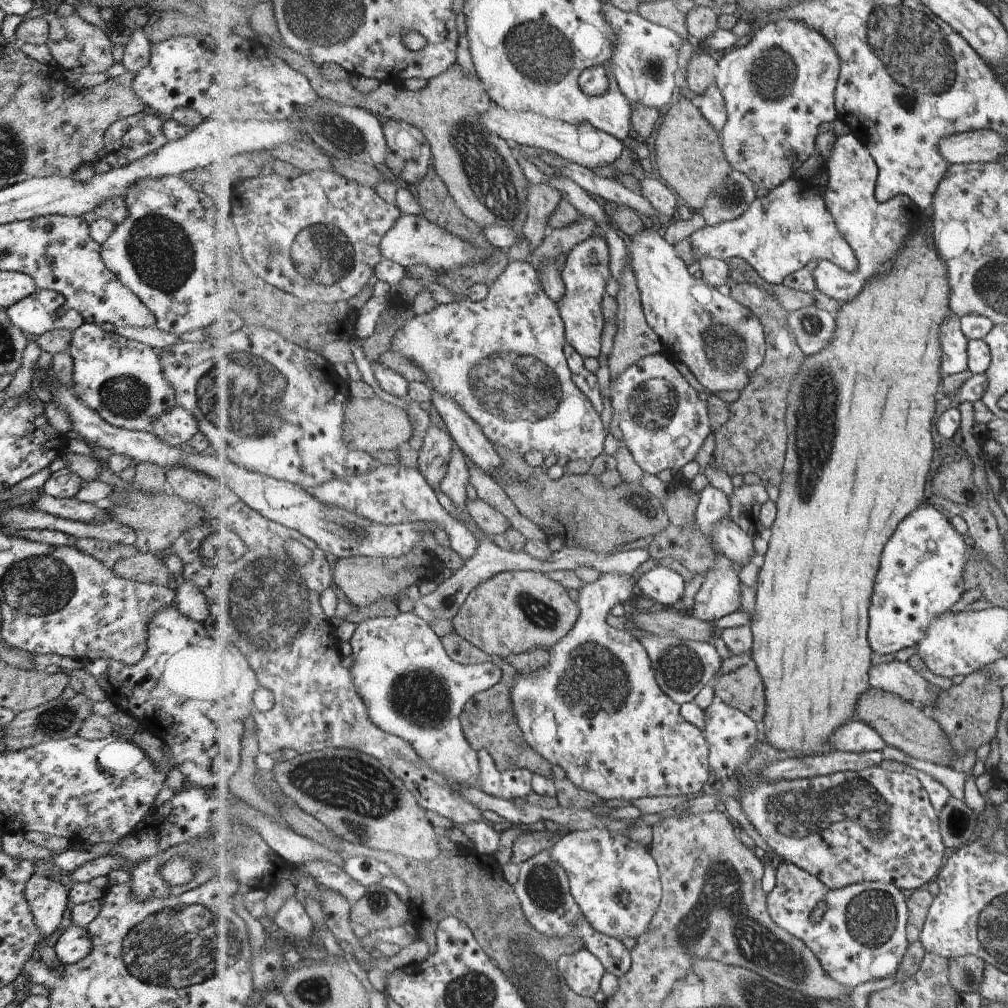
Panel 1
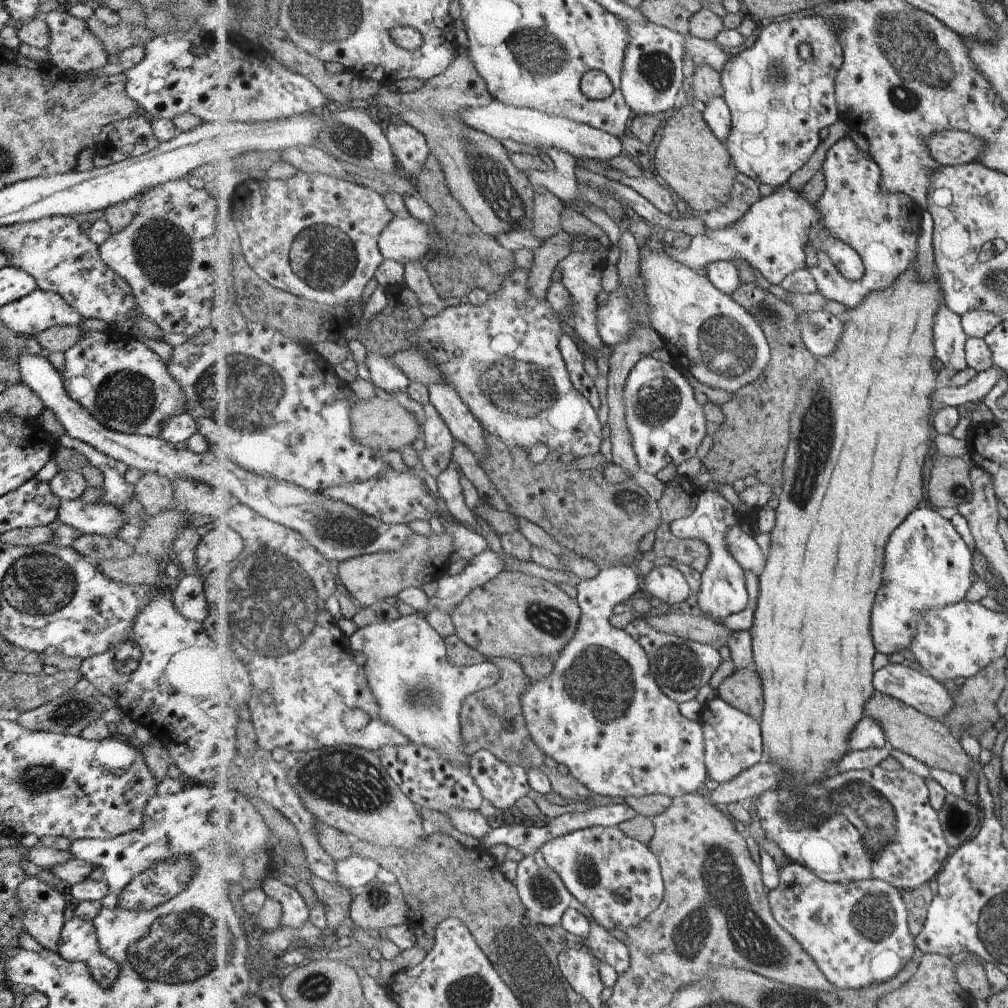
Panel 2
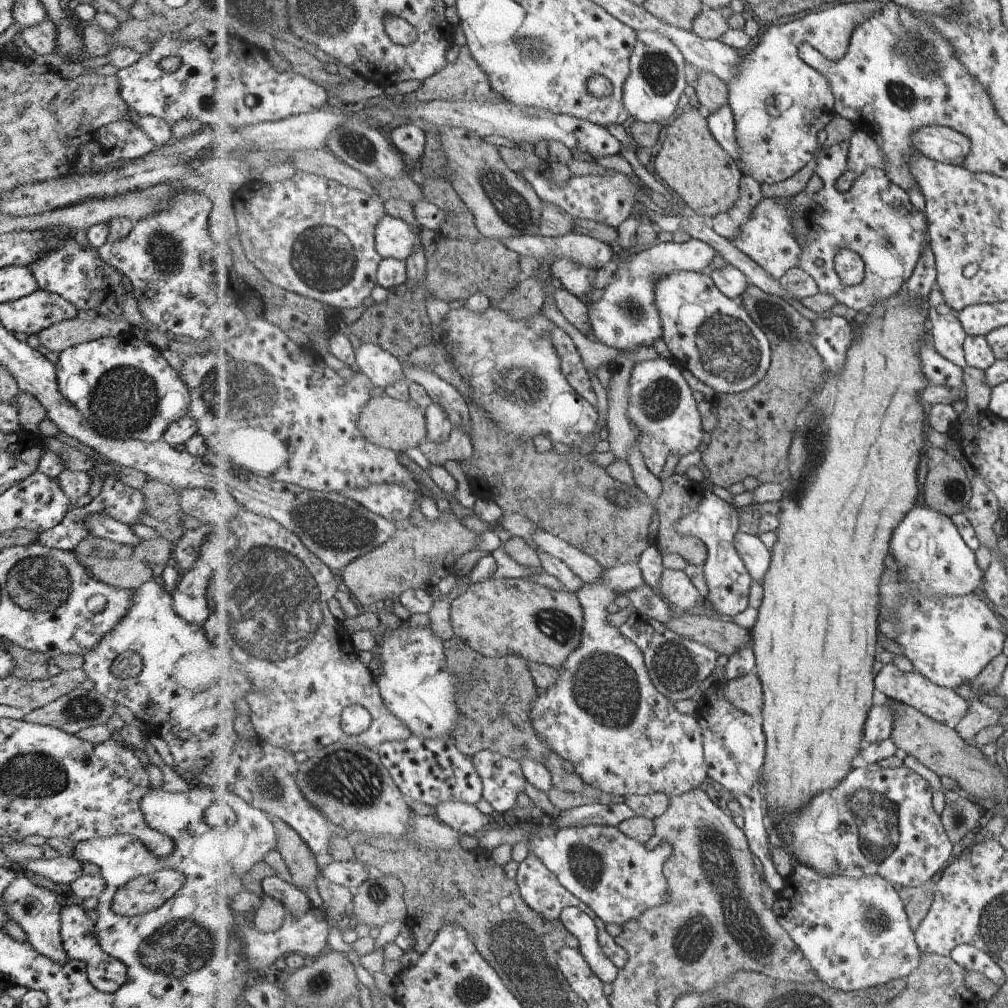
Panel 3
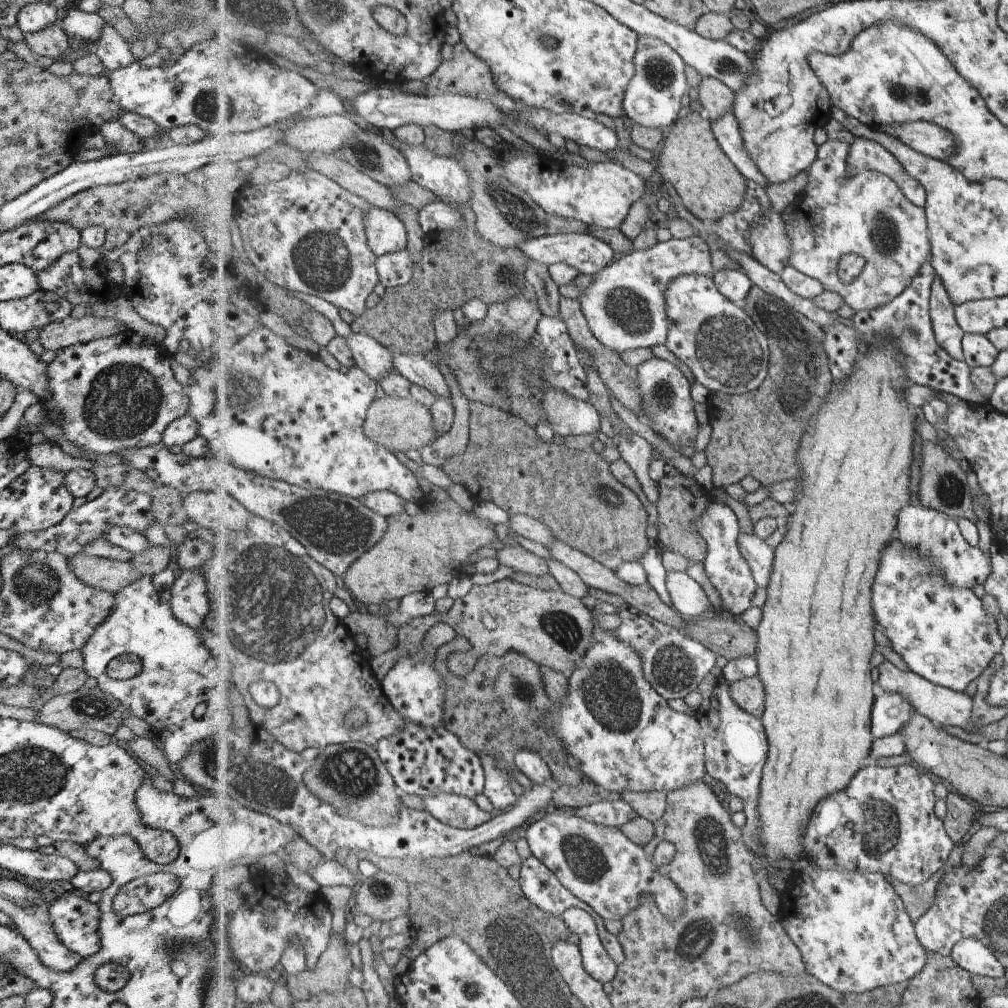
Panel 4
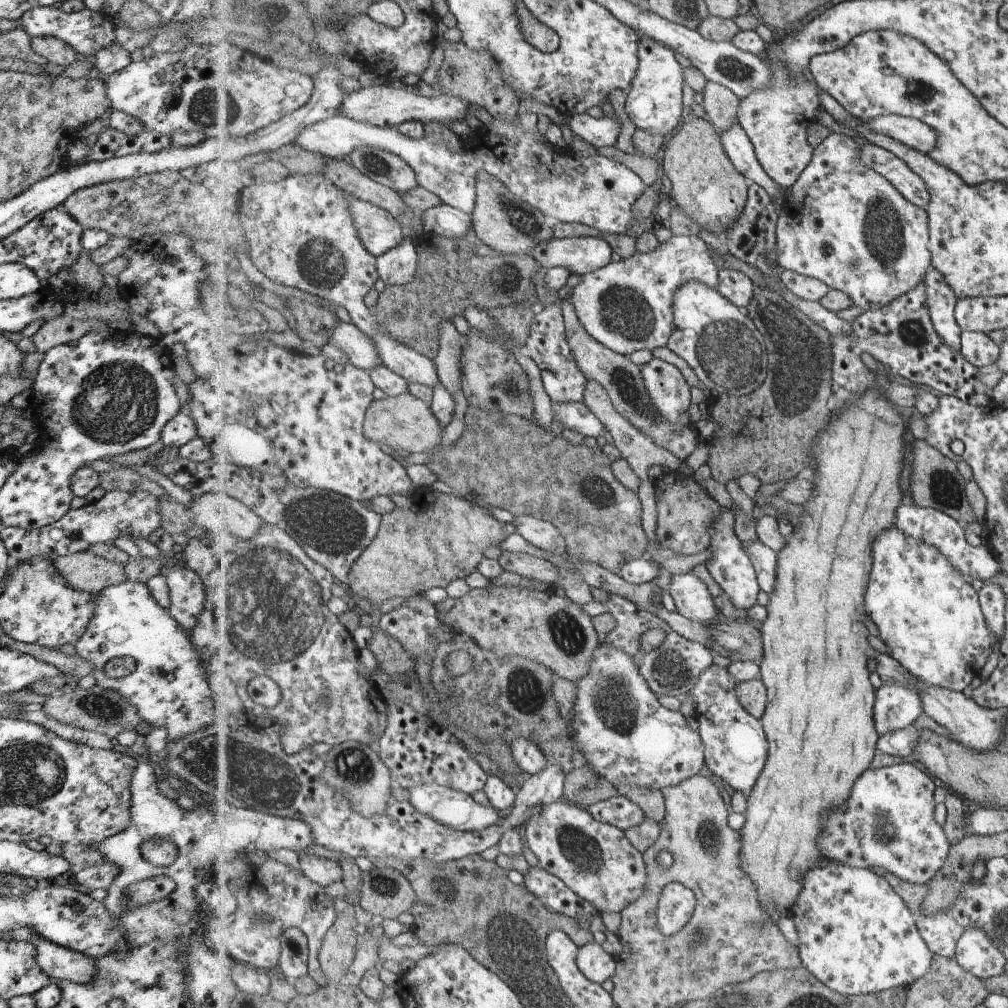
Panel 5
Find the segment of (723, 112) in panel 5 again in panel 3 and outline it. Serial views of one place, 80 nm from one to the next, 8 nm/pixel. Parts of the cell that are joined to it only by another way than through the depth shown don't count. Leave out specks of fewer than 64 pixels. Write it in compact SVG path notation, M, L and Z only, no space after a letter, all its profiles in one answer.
M699 72L694 92L709 112L715 112L728 103L728 84L714 72Z

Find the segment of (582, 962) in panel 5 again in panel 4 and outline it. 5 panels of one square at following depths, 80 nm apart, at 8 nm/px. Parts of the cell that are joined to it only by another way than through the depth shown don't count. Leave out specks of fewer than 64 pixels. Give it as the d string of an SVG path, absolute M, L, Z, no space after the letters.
M570 908L560 917L565 918L566 925L578 936L577 945L582 950L585 970L602 983L612 982L617 976L618 964L606 950L590 910Z

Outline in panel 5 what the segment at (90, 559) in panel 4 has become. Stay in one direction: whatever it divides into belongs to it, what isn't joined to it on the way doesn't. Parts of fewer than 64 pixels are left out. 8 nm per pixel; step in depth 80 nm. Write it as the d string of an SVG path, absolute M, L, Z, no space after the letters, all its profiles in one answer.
M90 550L63 555L51 559L54 569L67 581L67 584L75 590L87 591L97 594L106 586L116 585L126 580L124 565L108 561L94 555Z

